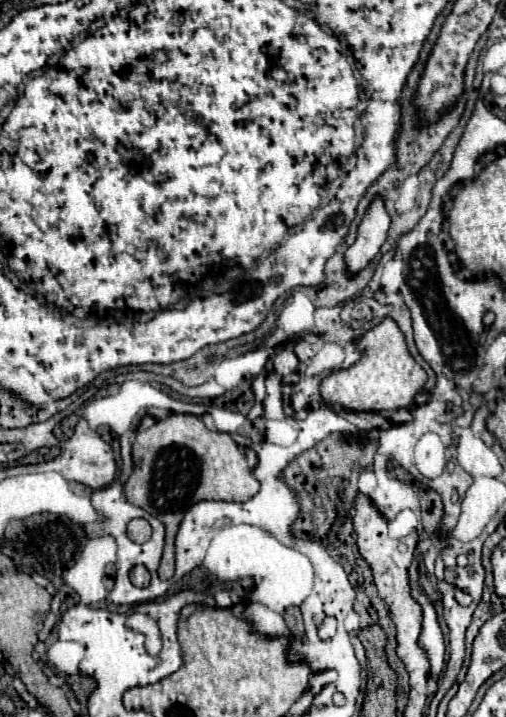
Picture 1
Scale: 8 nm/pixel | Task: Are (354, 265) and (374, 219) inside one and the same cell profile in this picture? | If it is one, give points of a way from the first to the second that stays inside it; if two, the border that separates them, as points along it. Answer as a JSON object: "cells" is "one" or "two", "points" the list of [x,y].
{"cells":"one","points":[[367,248]]}

